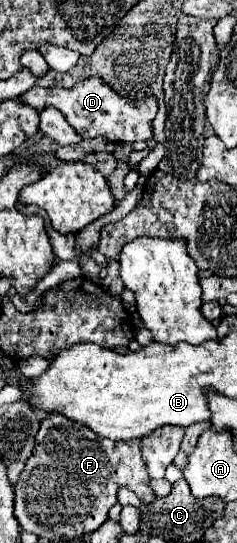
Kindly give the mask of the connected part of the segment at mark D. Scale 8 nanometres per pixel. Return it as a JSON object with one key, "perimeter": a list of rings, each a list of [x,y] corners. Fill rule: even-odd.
{"perimeter":[[[100,77],[86,79],[78,83],[74,89],[50,89],[50,87],[32,87],[24,95],[20,95],[22,103],[28,103],[34,109],[56,107],[64,113],[68,123],[82,135],[84,139],[104,137],[112,143],[134,143],[134,141],[148,141],[152,137],[152,119],[158,111],[158,103],[154,97],[144,99],[126,99],[114,93]]]}

